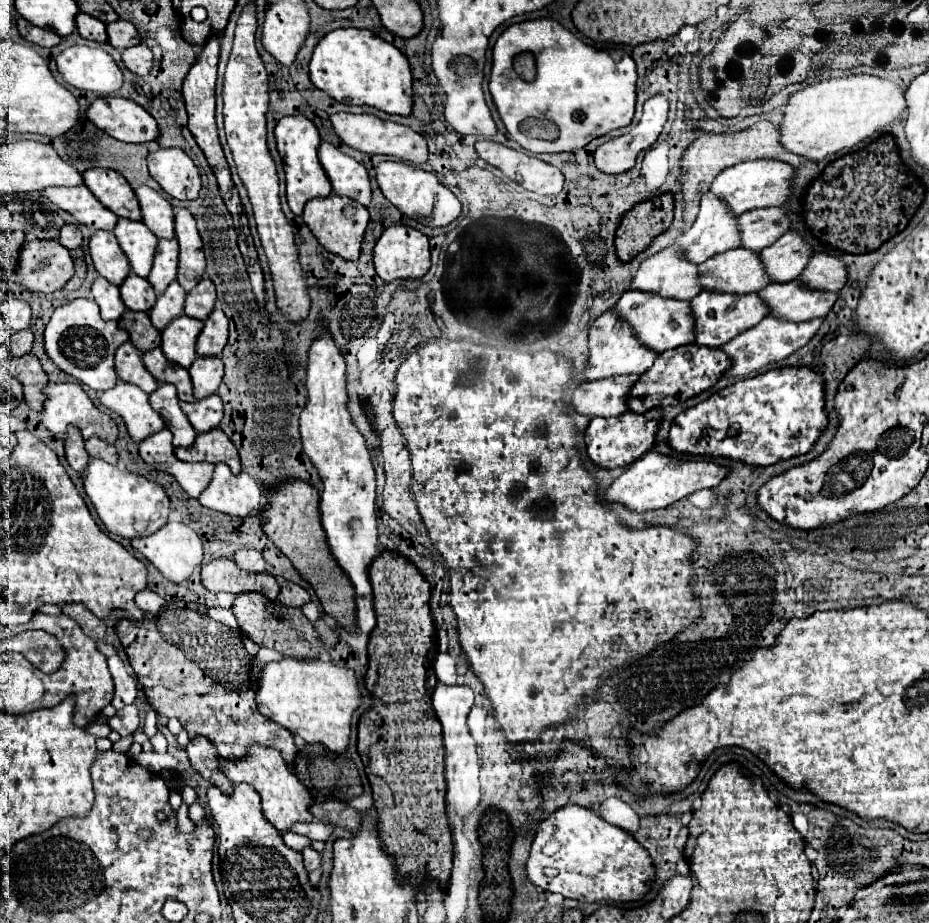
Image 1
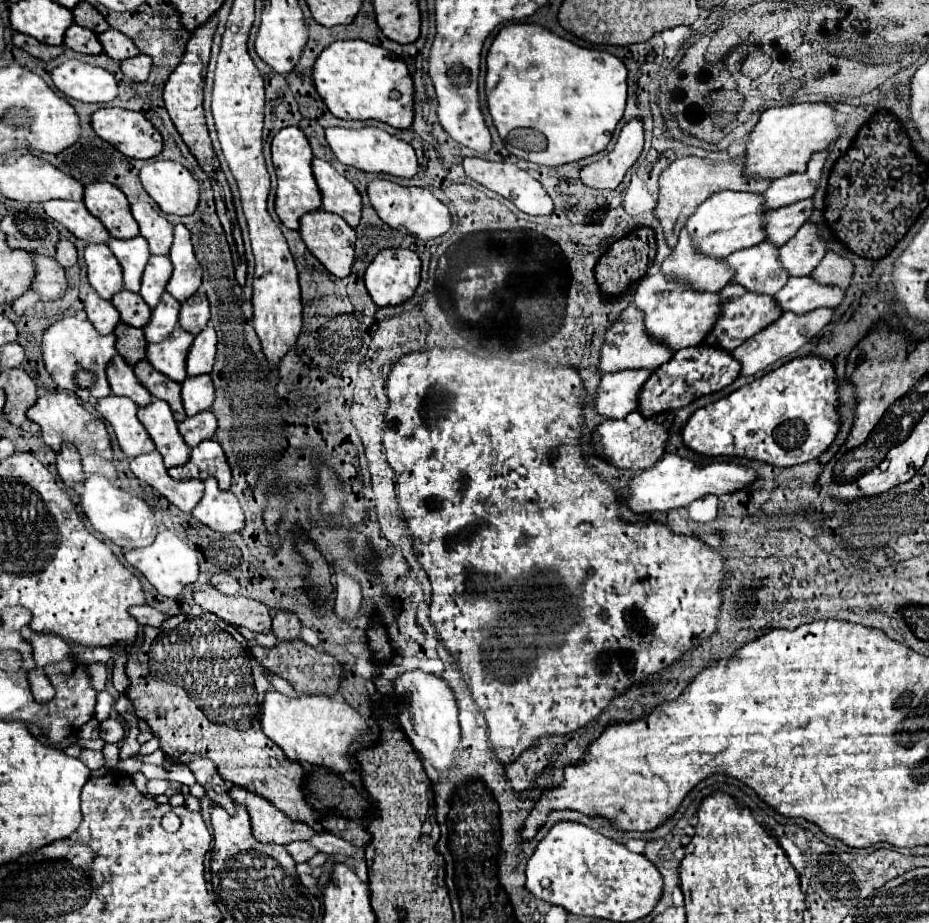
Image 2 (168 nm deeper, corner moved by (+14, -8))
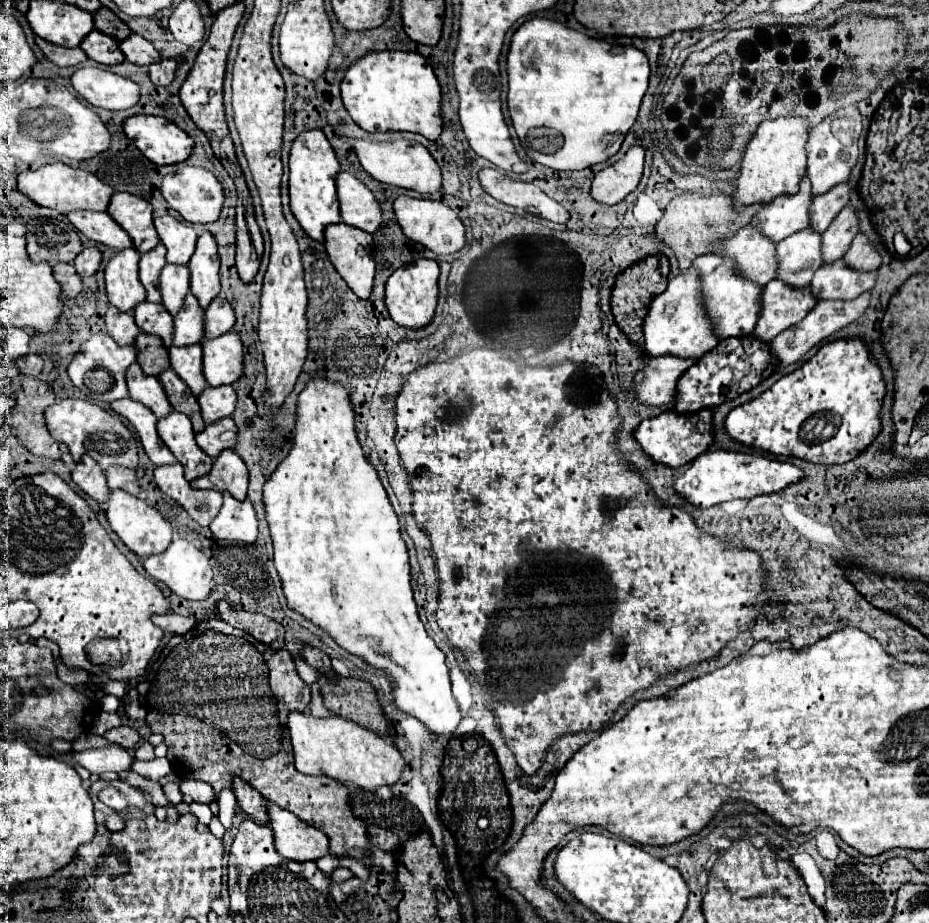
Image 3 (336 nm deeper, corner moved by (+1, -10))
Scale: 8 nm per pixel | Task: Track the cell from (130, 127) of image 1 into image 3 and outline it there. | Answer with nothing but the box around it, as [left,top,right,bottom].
[123,116,193,164]

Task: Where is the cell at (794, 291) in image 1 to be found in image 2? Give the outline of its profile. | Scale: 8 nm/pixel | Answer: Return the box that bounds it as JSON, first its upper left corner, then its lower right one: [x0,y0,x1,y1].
[774,276,844,314]

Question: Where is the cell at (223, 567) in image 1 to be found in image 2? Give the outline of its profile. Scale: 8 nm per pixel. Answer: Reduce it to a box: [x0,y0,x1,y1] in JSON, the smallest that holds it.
[194,588,272,634]

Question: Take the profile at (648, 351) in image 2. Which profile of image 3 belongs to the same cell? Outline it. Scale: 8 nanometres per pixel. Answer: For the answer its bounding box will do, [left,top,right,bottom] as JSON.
[643,274,719,358]

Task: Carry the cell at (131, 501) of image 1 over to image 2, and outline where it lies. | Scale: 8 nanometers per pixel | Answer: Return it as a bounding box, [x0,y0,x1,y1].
[82,474,158,548]

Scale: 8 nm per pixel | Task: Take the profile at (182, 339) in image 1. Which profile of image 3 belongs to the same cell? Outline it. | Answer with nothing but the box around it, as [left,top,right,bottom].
[169,342,207,396]

